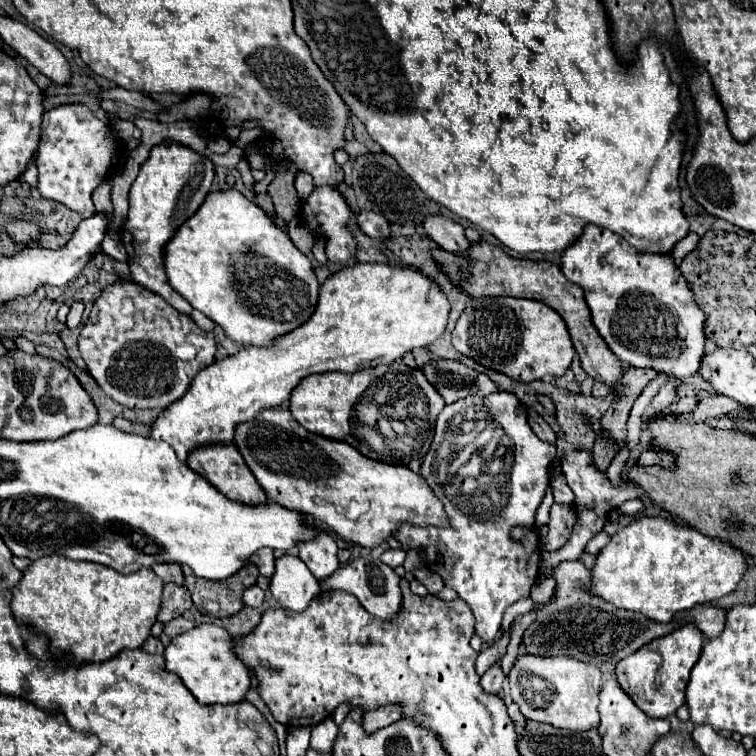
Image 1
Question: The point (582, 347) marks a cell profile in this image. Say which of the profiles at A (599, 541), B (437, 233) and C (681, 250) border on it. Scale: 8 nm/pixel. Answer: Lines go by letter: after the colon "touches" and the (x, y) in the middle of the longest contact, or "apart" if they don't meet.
A: apart
B: touches (454, 251)
C: apart

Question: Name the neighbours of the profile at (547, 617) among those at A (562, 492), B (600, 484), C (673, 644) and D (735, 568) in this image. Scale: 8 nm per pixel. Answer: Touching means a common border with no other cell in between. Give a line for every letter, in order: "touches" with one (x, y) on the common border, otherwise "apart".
A: apart
B: touches (553, 573)
C: touches (664, 635)
D: touches (639, 611)

